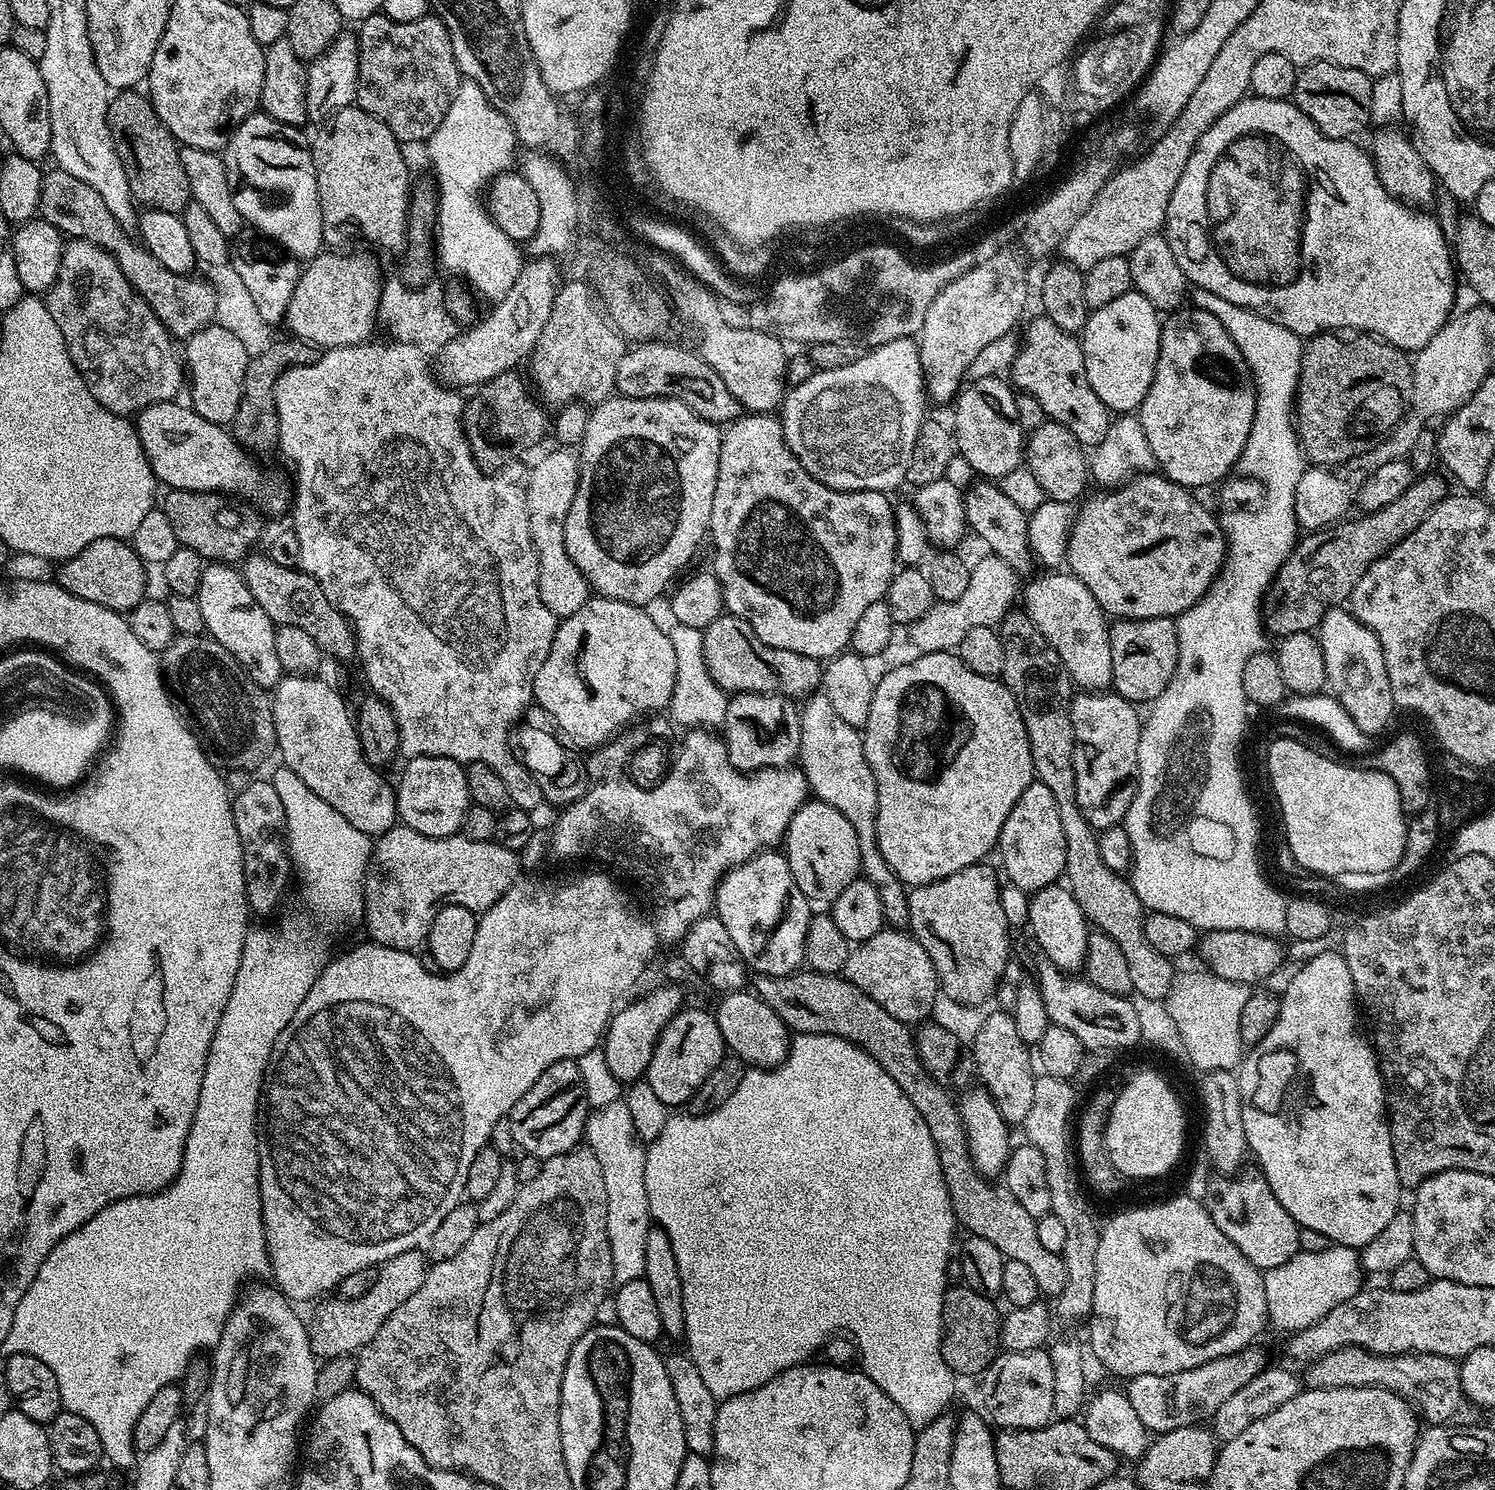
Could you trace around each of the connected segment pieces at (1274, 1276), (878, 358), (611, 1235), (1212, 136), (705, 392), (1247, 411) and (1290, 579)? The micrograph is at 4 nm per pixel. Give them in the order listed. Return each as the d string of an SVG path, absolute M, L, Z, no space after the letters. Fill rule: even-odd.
M1330 1244L1324 1251L1297 1252L1289 1262L1267 1269L1263 1273L1269 1323L1286 1330L1285 1333L1288 1334L1313 1325L1314 1322L1320 1321L1328 1314L1330 1310L1341 1305L1342 1302L1348 1301L1354 1294L1361 1291L1360 1276L1362 1277L1362 1269L1357 1249L1342 1244Z
M898 338L894 342L886 342L878 345L877 348L865 351L850 366L841 366L838 370L826 370L817 372L806 382L789 387L784 397L784 403L778 412L778 419L782 430L784 431L784 441L786 446L802 462L804 469L818 482L830 486L834 490L843 492L882 492L891 493L891 488L896 488L901 483L905 483L908 467L910 466L910 454L914 454L914 438L918 438L918 430L924 425L926 413L924 413L924 404L926 405L926 393L924 390L924 371L920 361L920 345L912 338Z
M623 1099L592 1108L584 1123L583 1143L598 1158L606 1186L606 1230L612 1259L612 1282L619 1286L639 1280L646 1266L646 1234L654 1221L646 1198L646 1144L635 1128L634 1117Z
M1249 94L1238 101L1230 110L1226 110L1226 114L1222 114L1222 118L1218 118L1218 122L1214 122L1214 126L1210 126L1210 130L1206 130L1206 134L1202 134L1198 146L1190 154L1190 162L1186 162L1186 170L1182 170L1182 178L1178 178L1178 186L1174 186L1174 194L1170 194L1170 206L1166 210L1163 231L1166 233L1170 249L1173 250L1174 258L1177 259L1178 266L1181 267L1182 274L1185 275L1189 285L1202 290L1210 290L1210 294L1218 294L1218 298L1226 298L1226 302L1234 302L1234 306L1242 306L1243 308L1249 308L1252 312L1262 314L1266 318L1286 326L1286 330L1290 330L1301 338L1311 338L1327 333L1327 328L1340 328L1336 330L1347 330L1349 333L1367 332L1370 336L1377 336L1378 339L1385 340L1386 343L1392 344L1396 348L1401 348L1405 354L1415 354L1419 352L1422 346L1426 346L1426 342L1430 342L1430 338L1434 338L1434 334L1438 334L1440 327L1448 323L1453 315L1454 309L1452 307L1456 304L1456 276L1458 280L1458 272L1454 267L1454 252L1450 247L1449 237L1447 240L1439 224L1424 212L1427 211L1417 210L1415 207L1405 204L1402 200L1395 200L1388 193L1386 186L1382 186L1382 182L1378 178L1371 155L1365 149L1363 152L1356 145L1356 142L1352 140L1335 140L1329 136L1322 135L1318 130L1318 126L1314 126L1314 122L1310 122L1310 118L1306 118L1306 114L1302 114L1302 110L1297 108L1291 99L1275 100L1274 98L1262 98L1261 96Z
M655 339L649 342L636 342L625 351L622 362L618 362L618 374L616 375L616 392L622 396L630 398L658 398L665 396L671 400L682 402L694 410L702 419L710 421L717 426L727 426L741 415L742 409L740 403L726 390L726 382L714 374L714 370L703 358L699 351L688 348L679 348L676 344L662 344L661 339Z
M1195 306L1173 311L1160 325L1160 349L1154 382L1150 382L1150 390L1146 390L1146 398L1138 409L1138 419L1159 471L1189 490L1204 488L1207 484L1219 485L1239 465L1254 422L1255 409L1256 386L1252 371L1246 358L1242 358L1242 350L1234 346L1234 338L1226 334L1222 322L1218 322L1214 314Z
M1429 470L1423 473L1406 491L1398 494L1394 502L1361 515L1361 520L1345 519L1313 531L1306 535L1305 540L1304 537L1297 539L1296 547L1286 558L1280 573L1272 579L1264 598L1262 616L1267 627L1271 631L1273 628L1280 638L1319 629L1321 617L1351 597L1354 586L1358 586L1358 578L1370 570L1374 561L1385 556L1393 546L1402 542L1402 538L1418 530L1426 514L1448 497L1449 481L1437 472Z

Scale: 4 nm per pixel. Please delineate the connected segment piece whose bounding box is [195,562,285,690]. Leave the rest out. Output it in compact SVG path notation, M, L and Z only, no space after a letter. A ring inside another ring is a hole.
M209 563L201 574L195 600L201 607L207 635L230 650L230 654L243 666L246 675L259 688L275 688L280 677L285 675L274 647L277 625L273 624L266 610L254 602L254 594L250 594L250 586L246 586L243 575L231 564Z

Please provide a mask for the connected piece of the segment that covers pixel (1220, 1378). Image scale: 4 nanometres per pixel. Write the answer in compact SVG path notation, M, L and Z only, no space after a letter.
M1249 1346L1241 1352L1202 1362L1202 1366L1194 1366L1190 1370L1178 1370L1178 1374L1133 1376L1125 1383L1124 1393L1149 1433L1176 1432L1179 1428L1203 1425L1211 1421L1230 1394L1242 1390L1250 1378L1269 1367L1267 1354L1256 1347Z

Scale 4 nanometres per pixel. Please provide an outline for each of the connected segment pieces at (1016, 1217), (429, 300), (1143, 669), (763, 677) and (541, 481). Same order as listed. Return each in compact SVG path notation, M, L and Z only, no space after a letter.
M801 970L789 976L757 975L755 980L755 995L766 1001L770 1010L774 1010L774 1014L778 1014L778 1018L782 1018L784 1025L793 1033L831 1034L846 1038L875 1058L878 1066L890 1074L892 1083L900 1087L910 1102L914 1102L914 1110L922 1114L926 1126L930 1126L930 1138L934 1138L934 1146L938 1150L938 1162L942 1166L946 1190L950 1194L952 1212L957 1221L963 1227L965 1224L971 1235L986 1238L986 1242L998 1246L1005 1260L1024 1263L1033 1272L1038 1281L1038 1290L1045 1297L1060 1296L1066 1282L1063 1255L1043 1248L1038 1239L1037 1217L1028 1216L1018 1203L1018 1198L1014 1198L1003 1183L993 1182L977 1172L968 1153L968 1139L957 1101L948 1097L949 1089L939 1084L920 1061L913 1029L886 1014L886 1010L874 1002L874 998L862 994L858 986L840 974Z
M398 278L388 279L381 285L379 310L377 319L384 325L388 324L393 332L393 337L403 342L403 344L418 345L426 350L435 350L447 347L460 331L459 323L449 314L446 301L446 290L444 286L438 284L439 281L433 280L422 287L406 287Z
M1171 616L1145 620L1117 619L1110 627L1110 658L1114 666L1112 688L1133 702L1157 700L1174 678L1178 666L1178 634Z
M721 614L718 618L714 618L714 622L710 622L708 628L703 629L704 646L705 646L705 662L709 668L710 678L721 688L724 693L735 694L737 692L771 692L777 696L787 696L789 698L807 698L817 691L822 684L822 664L821 661L810 658L806 654L794 654L792 650L778 649L776 646L764 645L756 636L754 630L742 618L731 614Z
M555 451L546 453L529 472L526 472L526 510L530 514L530 538L538 554L538 594L542 602L546 602L546 610L550 610L558 618L563 618L574 614L574 610L582 610L584 603L590 599L590 589L582 570L574 566L570 554L566 552L564 541L566 516L570 514L570 504L574 502L574 494L580 481L580 461L575 451Z

